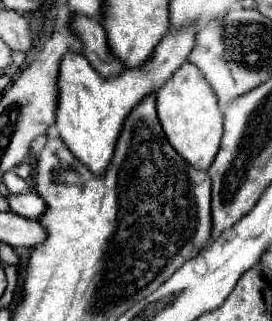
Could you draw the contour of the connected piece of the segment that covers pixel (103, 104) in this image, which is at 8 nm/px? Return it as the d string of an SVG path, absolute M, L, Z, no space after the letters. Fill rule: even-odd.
M183 25L179 29L169 31L157 45L153 59L147 65L123 71L115 77L101 77L81 53L67 51L63 55L57 75L55 127L59 131L59 137L71 149L71 153L93 173L99 175L109 165L115 141L121 133L121 125L131 113L131 109L137 105L137 101L141 101L149 93L155 93L171 77L171 73L179 69L179 65L183 65L189 51L193 49L195 33L195 25Z

